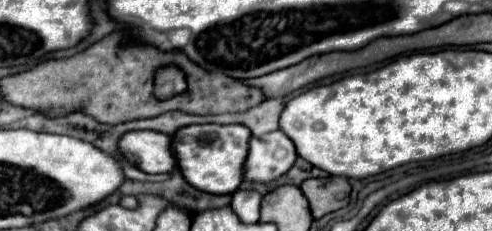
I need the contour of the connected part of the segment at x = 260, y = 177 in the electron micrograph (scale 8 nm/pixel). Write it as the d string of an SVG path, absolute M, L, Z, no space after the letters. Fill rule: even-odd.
M271 131L265 133L265 137L251 137L245 177L253 181L273 181L287 173L295 159L295 145L283 131Z

